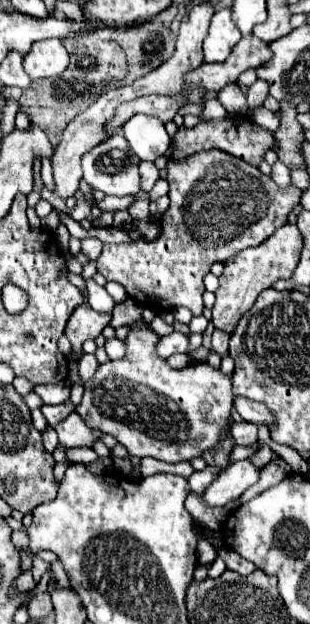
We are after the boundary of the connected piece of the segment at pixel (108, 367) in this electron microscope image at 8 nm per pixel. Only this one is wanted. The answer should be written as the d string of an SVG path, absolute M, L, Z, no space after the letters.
M143 317L135 321L125 339L125 357L97 367L97 373L85 383L83 401L75 411L91 429L101 429L103 433L113 435L135 457L153 457L165 463L189 461L217 445L221 431L231 425L231 407L235 397L231 393L231 375L213 369L209 363L189 363L183 369L173 369L157 355L157 343L159 335L149 329L149 323Z

